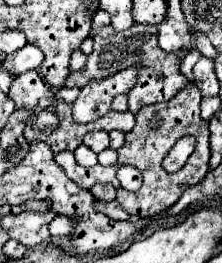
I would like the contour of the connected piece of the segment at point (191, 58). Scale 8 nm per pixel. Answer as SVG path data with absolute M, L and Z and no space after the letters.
M192 50L186 55L184 60L182 60L180 64L180 71L186 76L186 78L188 78L188 83L193 82L192 69L196 62L199 60L199 58L200 52L198 52L198 50Z

